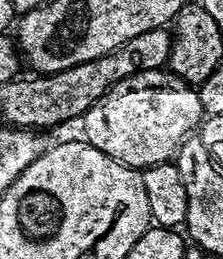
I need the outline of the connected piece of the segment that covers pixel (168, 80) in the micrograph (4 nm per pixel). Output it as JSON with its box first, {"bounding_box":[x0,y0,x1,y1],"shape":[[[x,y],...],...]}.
{"bounding_box":[82,70,202,169],"shape":[[[167,70],[140,71],[137,75],[118,81],[82,117],[83,142],[106,153],[114,162],[124,167],[143,169],[169,162],[179,152],[181,143],[199,128],[202,122],[200,95],[183,79],[173,77]]]}

